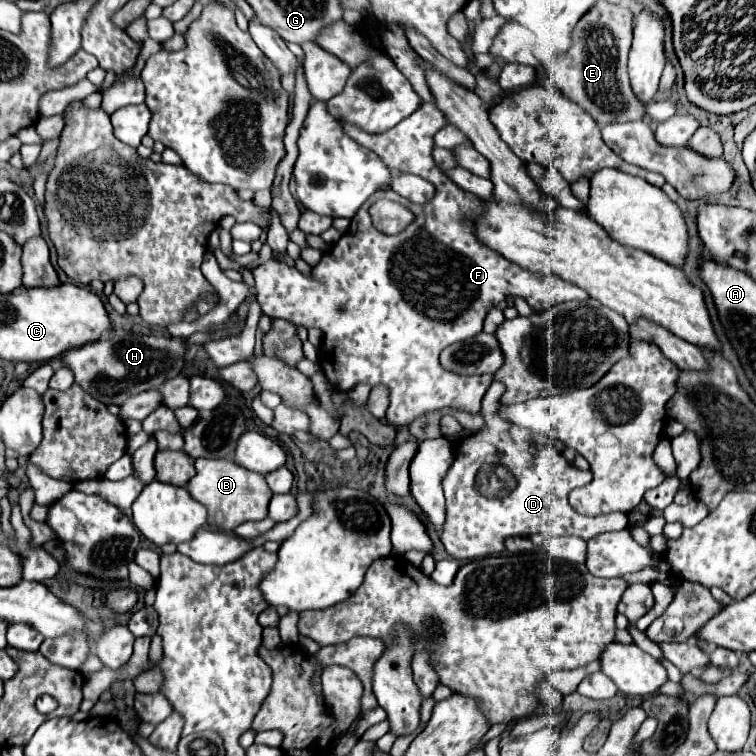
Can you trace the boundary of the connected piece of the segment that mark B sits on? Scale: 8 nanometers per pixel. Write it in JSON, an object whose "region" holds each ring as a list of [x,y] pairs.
{"region":[[[196,459],[196,475],[188,481],[188,491],[208,509],[208,523],[228,533],[246,521],[264,519],[272,499],[272,491],[266,485],[264,475],[244,469],[232,459]]]}

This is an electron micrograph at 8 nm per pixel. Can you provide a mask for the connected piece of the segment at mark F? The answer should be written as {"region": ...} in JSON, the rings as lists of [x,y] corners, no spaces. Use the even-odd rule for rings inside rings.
{"region":[[[422,103],[410,117],[402,119],[398,125],[384,133],[366,133],[360,127],[340,121],[344,133],[348,133],[354,141],[360,145],[372,149],[378,153],[388,169],[400,169],[404,173],[420,175],[426,181],[430,181],[436,187],[436,195],[426,205],[410,203],[408,199],[400,197],[394,191],[380,191],[374,193],[352,217],[348,231],[340,237],[340,241],[322,255],[320,263],[312,267],[310,275],[300,273],[296,267],[288,267],[284,262],[274,259],[258,265],[254,273],[256,291],[258,291],[258,303],[262,307],[262,313],[276,319],[292,321],[294,325],[310,325],[324,333],[324,341],[318,349],[318,363],[324,367],[324,375],[316,371],[310,381],[314,385],[314,393],[324,409],[332,409],[330,393],[332,387],[336,391],[352,391],[356,385],[366,383],[370,387],[384,385],[390,391],[390,409],[388,409],[388,421],[396,425],[408,425],[416,417],[440,411],[440,407],[458,407],[468,413],[478,413],[482,405],[482,397],[488,391],[488,385],[492,383],[492,375],[484,377],[460,377],[456,373],[448,373],[438,363],[438,355],[444,347],[456,341],[464,341],[466,337],[474,337],[482,331],[484,317],[488,313],[488,307],[492,309],[500,301],[504,301],[510,295],[520,295],[526,299],[526,303],[534,311],[544,311],[548,307],[556,307],[566,301],[574,299],[586,299],[588,293],[572,283],[566,283],[554,275],[538,275],[530,273],[510,261],[506,261],[500,253],[484,247],[476,241],[472,233],[472,225],[462,217],[462,213],[480,211],[482,205],[476,199],[474,193],[462,191],[458,185],[454,185],[434,163],[432,149],[434,149],[434,133],[442,129],[448,121],[444,121],[444,115],[436,105]],[[378,199],[392,199],[402,203],[414,213],[414,221],[404,229],[404,233],[398,235],[384,235],[372,225],[370,219],[370,205]]]}

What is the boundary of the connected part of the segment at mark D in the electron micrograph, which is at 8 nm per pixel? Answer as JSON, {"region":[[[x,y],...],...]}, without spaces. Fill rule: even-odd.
{"region":[[[486,413],[486,429],[464,437],[458,445],[456,459],[442,479],[446,495],[446,525],[442,543],[454,559],[478,559],[504,551],[506,537],[530,537],[534,533],[550,535],[576,535],[584,541],[606,533],[628,527],[626,513],[608,513],[600,517],[586,517],[572,509],[568,495],[572,489],[592,481],[590,471],[580,471],[570,465],[562,453],[552,445],[542,449],[530,439],[530,431],[516,427],[496,413]],[[484,463],[502,463],[516,477],[516,489],[504,499],[486,499],[474,487],[474,477]]]}

